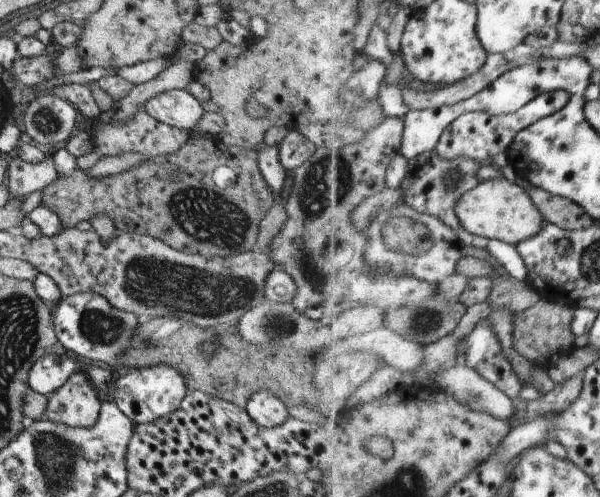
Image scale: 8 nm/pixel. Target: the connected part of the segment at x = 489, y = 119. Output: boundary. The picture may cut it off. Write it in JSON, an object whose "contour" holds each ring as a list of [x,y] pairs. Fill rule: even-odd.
{"contour":[[[559,89],[557,92],[545,93],[531,101],[523,109],[510,115],[492,115],[485,112],[467,113],[459,117],[444,132],[438,145],[438,153],[444,159],[469,157],[479,164],[494,164],[499,154],[508,152],[515,142],[517,135],[528,126],[543,120],[560,110],[563,110],[571,100],[571,92]]]}

